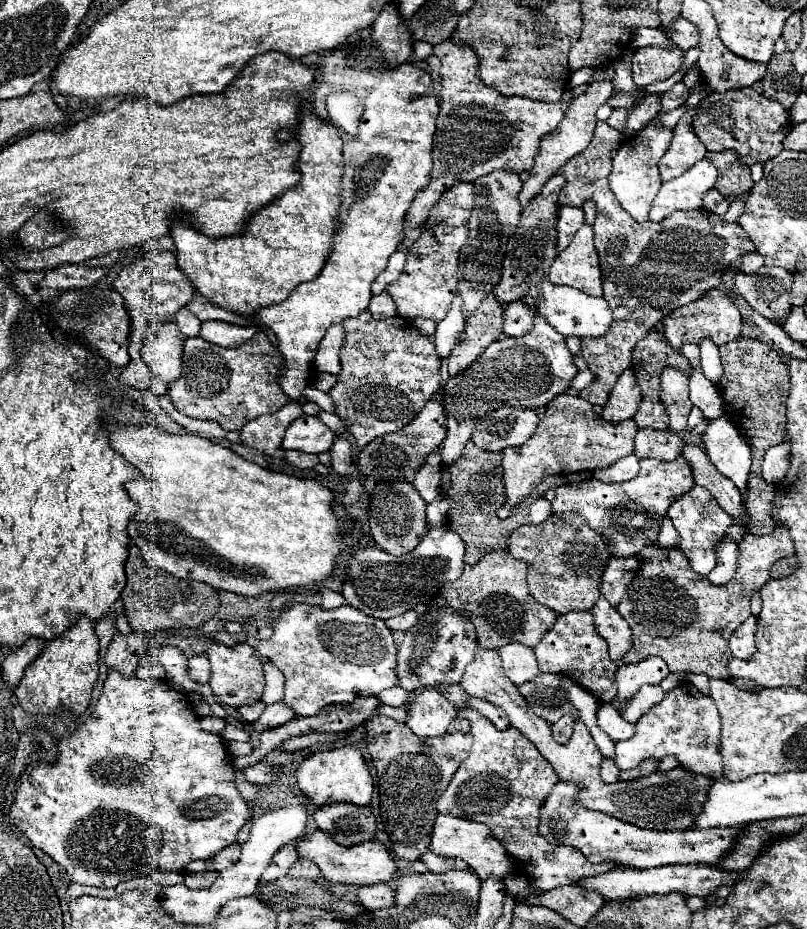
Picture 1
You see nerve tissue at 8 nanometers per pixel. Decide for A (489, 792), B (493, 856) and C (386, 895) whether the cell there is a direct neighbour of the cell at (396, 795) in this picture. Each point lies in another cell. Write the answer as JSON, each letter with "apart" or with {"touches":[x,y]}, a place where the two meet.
{"A":{"touches":[455,772]},"B":{"touches":[430,837]},"C":"apart"}

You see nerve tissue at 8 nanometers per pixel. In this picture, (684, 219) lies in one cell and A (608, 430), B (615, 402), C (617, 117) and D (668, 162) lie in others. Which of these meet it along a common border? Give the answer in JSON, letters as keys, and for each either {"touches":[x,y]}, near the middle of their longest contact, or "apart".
{"A":{"touches":[584,399]},"B":{"touches":[614,384]},"C":{"touches":[613,127]},"D":"apart"}

